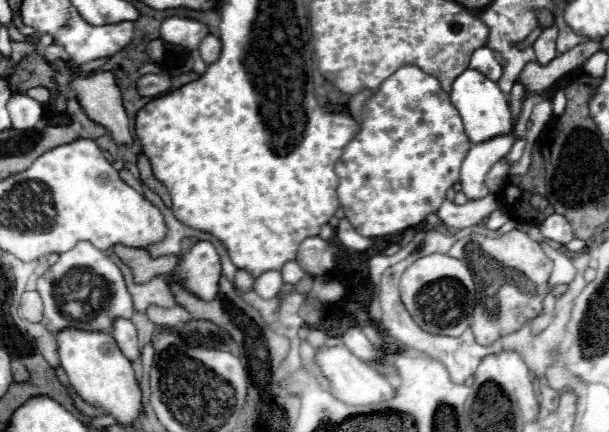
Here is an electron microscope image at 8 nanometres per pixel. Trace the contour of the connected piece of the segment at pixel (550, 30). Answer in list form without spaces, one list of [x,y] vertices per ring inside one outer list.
[[[552,24],[552,26],[544,28],[542,34],[538,36],[538,40],[534,42],[534,52],[536,52],[540,64],[548,64],[556,56],[556,36],[558,36],[558,28],[556,28],[556,24]]]

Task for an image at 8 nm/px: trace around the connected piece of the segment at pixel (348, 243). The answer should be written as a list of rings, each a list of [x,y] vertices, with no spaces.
[[[346,218],[340,220],[340,226],[338,226],[336,234],[338,234],[338,240],[340,240],[348,250],[364,252],[364,250],[368,250],[368,248],[372,246],[372,238],[360,236],[360,234],[354,230],[354,226],[352,226]]]

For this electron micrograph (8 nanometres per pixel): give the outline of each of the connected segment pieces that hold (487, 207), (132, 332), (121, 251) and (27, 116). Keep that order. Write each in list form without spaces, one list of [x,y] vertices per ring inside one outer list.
[[[488,194],[488,196],[478,198],[478,200],[468,200],[462,206],[458,206],[458,204],[450,202],[450,200],[444,200],[442,206],[436,210],[436,214],[448,228],[468,228],[468,226],[480,224],[498,206],[500,206],[498,196]]]
[[[114,318],[112,320],[112,336],[122,350],[126,358],[138,358],[138,338],[136,338],[136,328],[130,320],[126,318]]]
[[[116,244],[114,254],[132,270],[132,276],[134,276],[136,284],[144,284],[154,276],[168,276],[174,270],[176,262],[178,262],[176,256],[152,258],[148,254],[148,250],[128,248],[124,244]]]
[[[26,94],[12,96],[8,100],[8,112],[10,112],[12,124],[14,124],[16,130],[28,130],[28,128],[36,126],[42,120],[42,114],[44,114],[42,104],[32,100]]]

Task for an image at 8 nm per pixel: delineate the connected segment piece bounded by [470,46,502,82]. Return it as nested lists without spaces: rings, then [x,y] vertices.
[[[486,46],[474,50],[474,54],[470,58],[470,66],[474,70],[480,70],[482,74],[488,74],[488,78],[492,78],[494,82],[498,82],[498,78],[502,74],[502,66],[496,62],[494,52],[490,48],[486,48]]]

